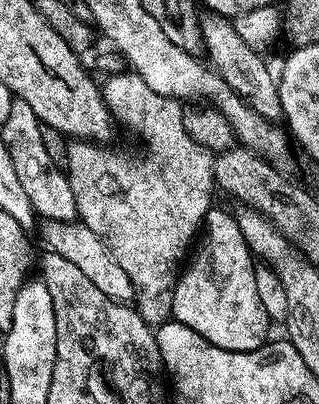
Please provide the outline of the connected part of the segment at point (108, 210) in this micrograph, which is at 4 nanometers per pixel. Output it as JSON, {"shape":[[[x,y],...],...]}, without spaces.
{"shape":[[[133,70],[106,76],[100,87],[111,117],[118,122],[123,120],[132,131],[139,132],[146,139],[148,147],[155,148],[158,152],[150,152],[147,156],[129,156],[126,152],[113,152],[112,149],[106,148],[110,146],[74,140],[66,145],[64,171],[70,178],[72,198],[76,198],[77,219],[86,224],[92,234],[96,234],[105,242],[116,262],[120,262],[120,266],[124,266],[129,272],[130,280],[134,283],[138,313],[146,319],[147,324],[157,326],[171,315],[170,303],[180,275],[182,255],[185,254],[190,239],[199,235],[212,206],[212,176],[209,171],[201,172],[188,157],[181,156],[178,152],[162,152],[166,148],[165,142],[162,141],[166,136],[166,128],[182,128],[183,101],[173,96],[158,94]]]}

